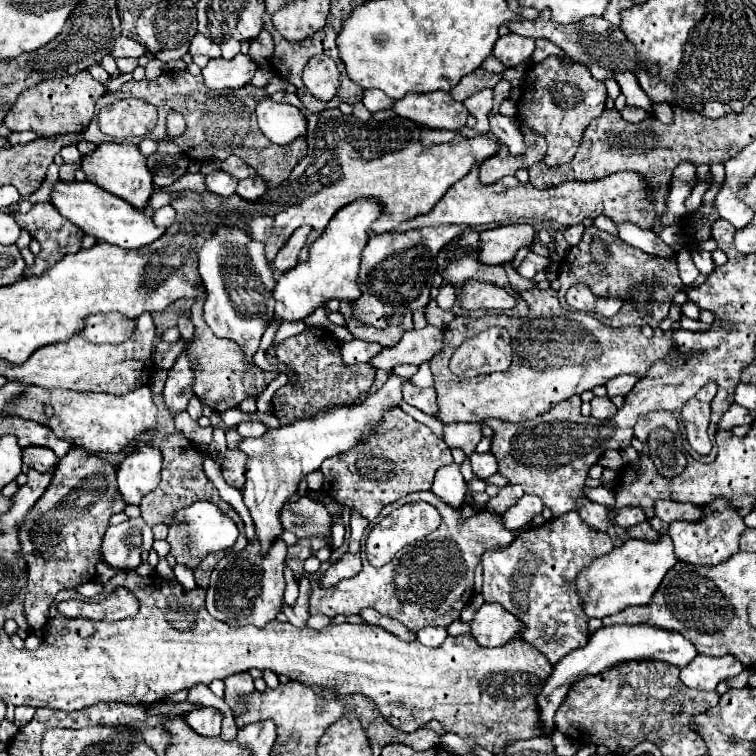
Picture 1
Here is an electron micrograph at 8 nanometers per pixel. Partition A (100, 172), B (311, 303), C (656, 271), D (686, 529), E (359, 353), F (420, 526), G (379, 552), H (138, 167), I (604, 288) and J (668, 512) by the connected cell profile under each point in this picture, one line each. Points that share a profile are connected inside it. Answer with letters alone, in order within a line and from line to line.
A H
B
C I
D
E
F G
J

